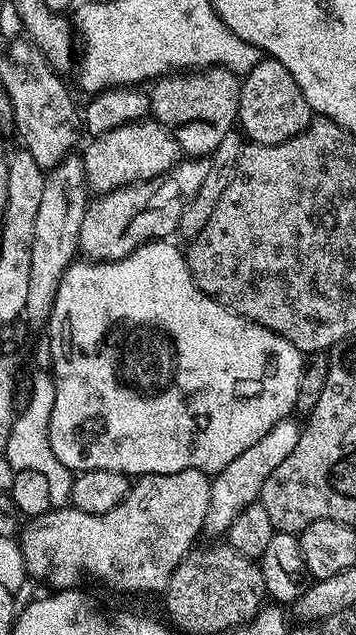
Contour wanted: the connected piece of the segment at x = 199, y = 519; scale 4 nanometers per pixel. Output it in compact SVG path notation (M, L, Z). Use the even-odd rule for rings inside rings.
M182 470L181 472L173 472L172 474L144 474L132 485L130 492L125 496L125 500L121 504L117 504L117 508L113 508L104 514L90 514L89 512L81 512L74 508L66 508L67 510L58 510L52 508L39 518L30 519L22 527L21 533L17 538L17 548L23 553L23 569L28 575L31 574L39 582L51 586L52 591L58 592L76 585L78 578L82 574L88 574L91 578L96 578L99 582L104 582L107 586L112 586L115 590L124 590L127 594L155 594L166 591L169 584L169 576L173 576L173 572L177 568L177 564L189 553L196 545L198 534L204 533L203 524L205 522L205 512L209 512L209 496L211 495L211 478L206 474L202 474L200 470Z

